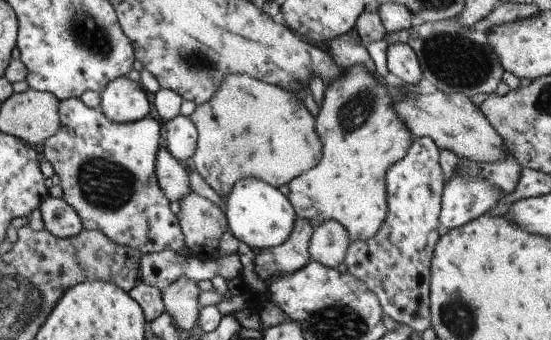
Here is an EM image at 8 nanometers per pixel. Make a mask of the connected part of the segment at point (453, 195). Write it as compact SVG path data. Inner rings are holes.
M454 172L443 187L439 229L442 233L448 233L462 227L486 214L503 197L506 193L483 176L476 179L472 175L462 177Z

